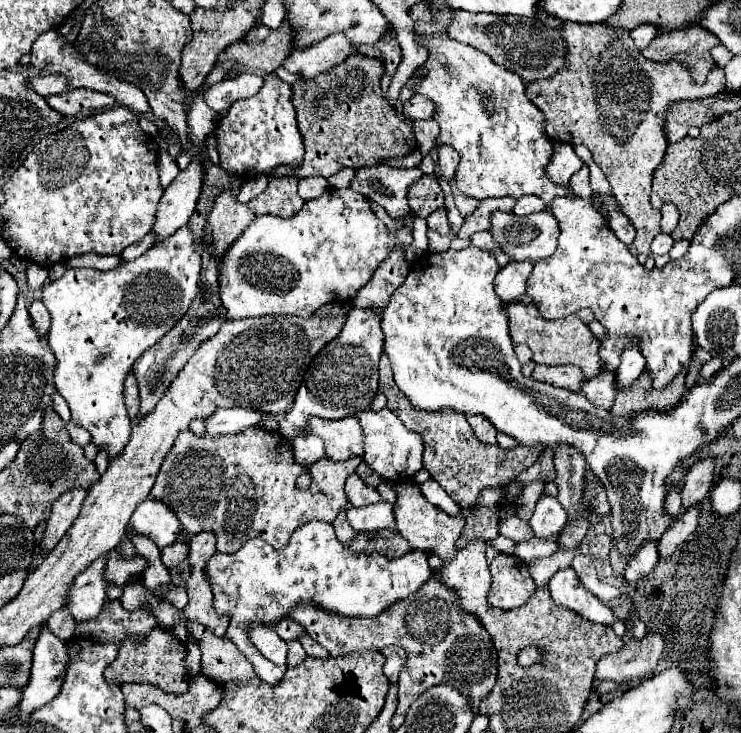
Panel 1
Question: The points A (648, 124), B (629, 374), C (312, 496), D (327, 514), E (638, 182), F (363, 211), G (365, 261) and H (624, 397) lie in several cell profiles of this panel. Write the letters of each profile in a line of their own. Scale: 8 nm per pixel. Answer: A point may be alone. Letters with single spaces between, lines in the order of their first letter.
A E
B
C D
F G
H

